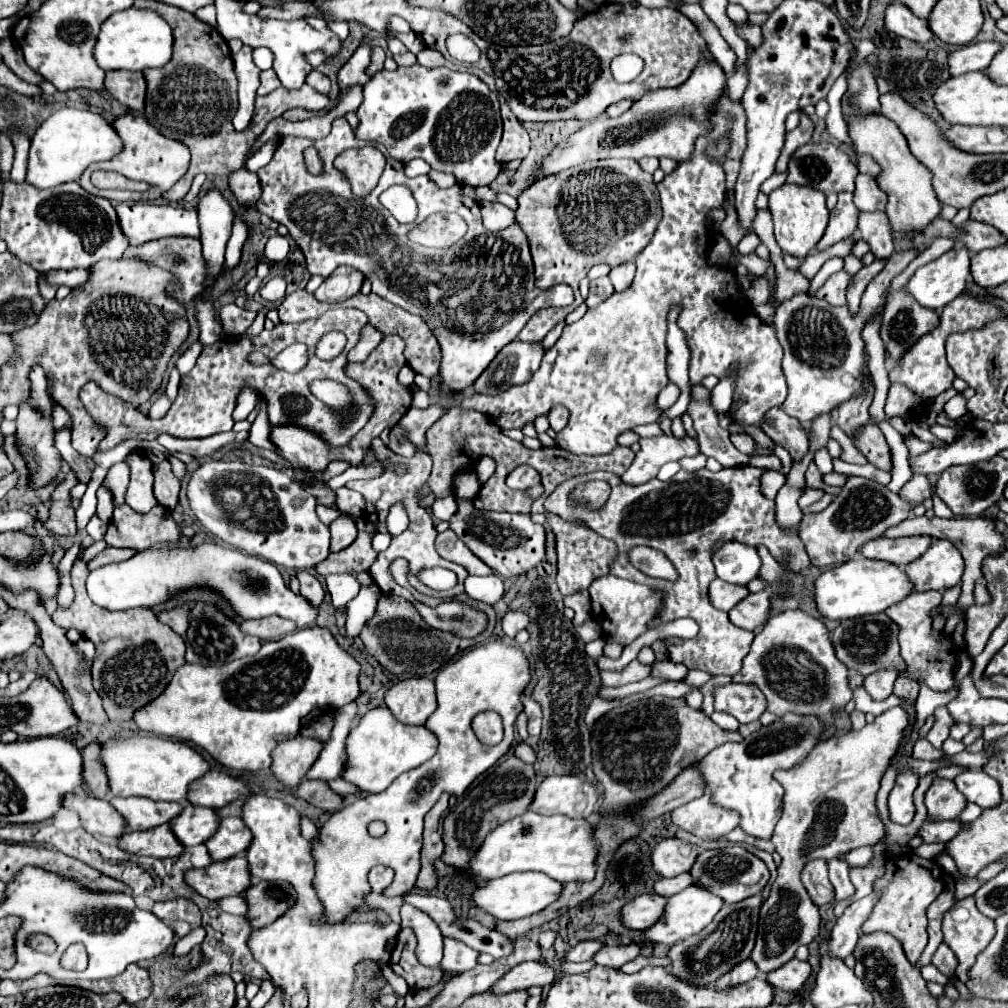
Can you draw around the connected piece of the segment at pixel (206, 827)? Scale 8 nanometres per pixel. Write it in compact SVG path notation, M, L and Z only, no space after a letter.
M186 805L184 811L170 823L172 831L176 831L176 837L186 847L208 841L216 833L218 825L220 825L220 815L214 809L196 805Z

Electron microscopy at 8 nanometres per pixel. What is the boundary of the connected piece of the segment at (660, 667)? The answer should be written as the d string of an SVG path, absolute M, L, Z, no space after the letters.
M670 659L654 661L654 663L652 663L652 671L650 671L652 677L658 677L658 679L674 679L674 681L684 679L686 673L688 673L688 669L686 669L684 665L672 663Z

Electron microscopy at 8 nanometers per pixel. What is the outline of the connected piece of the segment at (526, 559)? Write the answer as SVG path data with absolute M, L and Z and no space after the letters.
M458 501L458 511L450 519L450 529L458 535L466 547L480 557L492 571L514 577L524 571L530 571L544 559L546 533L542 525L530 521L530 515L512 515L512 513L490 513L480 511L472 501Z

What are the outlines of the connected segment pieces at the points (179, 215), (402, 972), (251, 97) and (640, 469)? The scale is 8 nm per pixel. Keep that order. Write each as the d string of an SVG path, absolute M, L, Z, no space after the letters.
M120 203L116 207L120 217L120 227L124 235L128 235L130 245L144 245L146 241L162 239L162 237L200 237L198 213L196 209L180 207L180 205L152 205L152 203Z
M402 929L392 949L390 967L394 973L406 979L410 989L416 989L416 991L430 989L440 981L440 971L420 965L414 955L414 949L416 949L416 935L412 935L412 931L408 929Z
M244 45L232 59L238 77L238 111L232 123L237 131L243 131L254 115L256 89L260 85L260 69L254 65L252 47L248 45Z
M658 435L650 439L640 439L640 445L642 449L636 453L636 459L620 477L626 485L642 485L654 479L664 463L700 453L698 443L690 435L686 435L684 439L678 439L674 435L672 437Z

